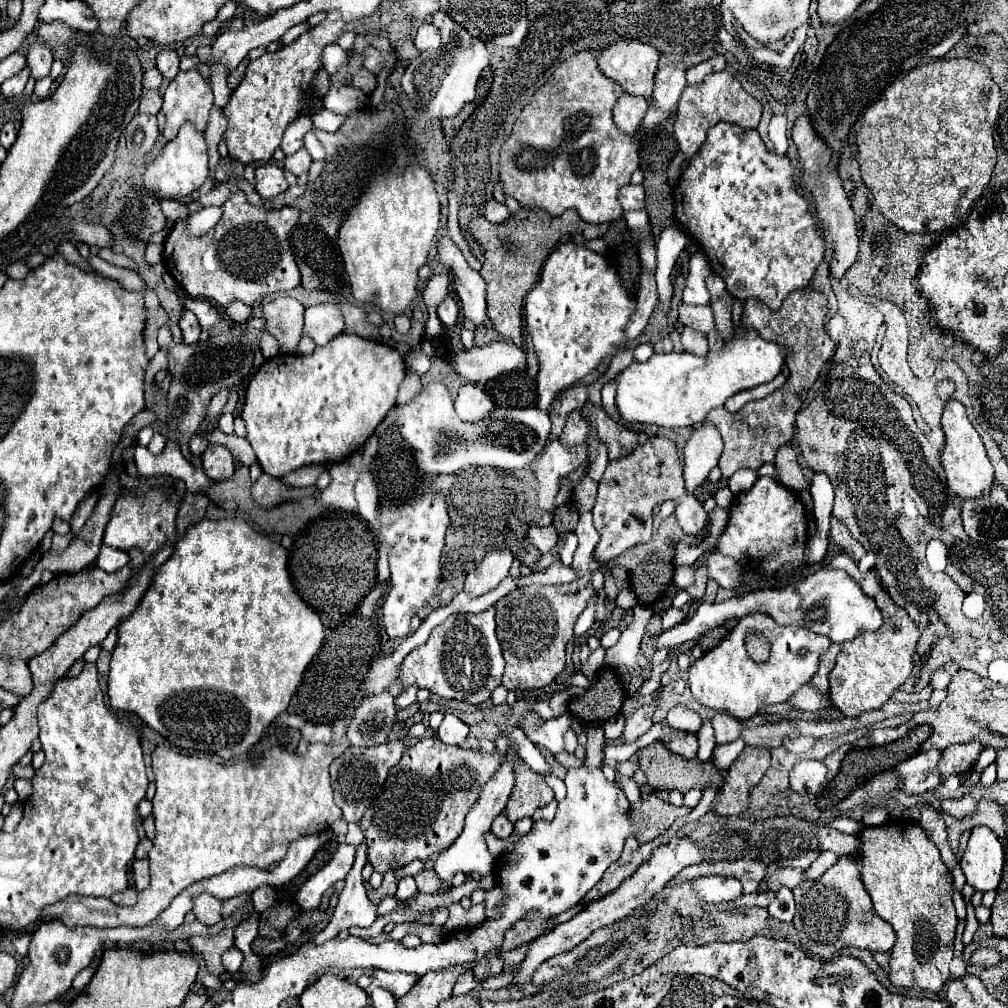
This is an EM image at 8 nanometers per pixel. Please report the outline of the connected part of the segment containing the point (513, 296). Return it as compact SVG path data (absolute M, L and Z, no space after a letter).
M521 209L503 225L489 223L485 217L473 219L469 225L469 231L485 249L481 277L487 283L487 319L493 323L493 329L499 335L511 339L515 345L521 347L521 343L523 343L523 329L521 329L523 301L525 301L525 295L531 291L531 287L539 281L541 269L543 269L547 257L551 255L551 251L555 251L559 247L559 243L563 241L565 235L583 233L583 237L587 241L581 239L581 241L577 241L577 245L583 245L587 249L593 249L593 251L605 255L607 245L603 239L597 239L597 237L601 237L607 231L607 227L609 227L607 223L603 223L603 225L585 223L575 211L565 211L561 217L551 217L541 209L535 209L535 211Z

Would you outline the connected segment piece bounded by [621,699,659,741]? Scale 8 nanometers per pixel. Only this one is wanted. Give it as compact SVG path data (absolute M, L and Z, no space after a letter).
M653 699L653 703L643 705L637 711L633 711L627 717L625 731L623 731L621 739L623 741L637 741L643 733L647 733L651 729L651 725L653 725L653 713L657 711L657 707L659 707L659 699Z

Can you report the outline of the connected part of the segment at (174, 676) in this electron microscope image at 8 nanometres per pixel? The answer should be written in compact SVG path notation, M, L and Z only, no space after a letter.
M203 519L195 527L189 527L185 537L175 543L175 551L171 553L171 557L155 571L149 583L149 589L141 597L137 609L125 621L121 621L117 629L119 629L119 641L117 641L117 647L113 649L109 685L107 685L111 707L119 711L137 713L149 727L153 727L173 745L205 751L221 759L231 759L247 753L261 739L263 731L273 723L273 719L289 707L289 701L297 691L297 687L301 685L307 665L317 655L325 639L325 627L319 615L303 603L303 599L295 593L291 585L289 573L287 573L287 551L279 543L273 543L265 535L259 535L257 531L253 531L241 519L223 519L223 521Z

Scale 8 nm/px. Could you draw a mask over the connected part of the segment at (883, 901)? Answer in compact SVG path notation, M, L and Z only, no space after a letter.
M907 819L889 821L883 827L867 827L859 835L863 843L863 883L881 919L891 923L897 943L891 951L889 981L895 987L939 993L949 979L957 915L951 901L953 885L935 843L921 827Z

